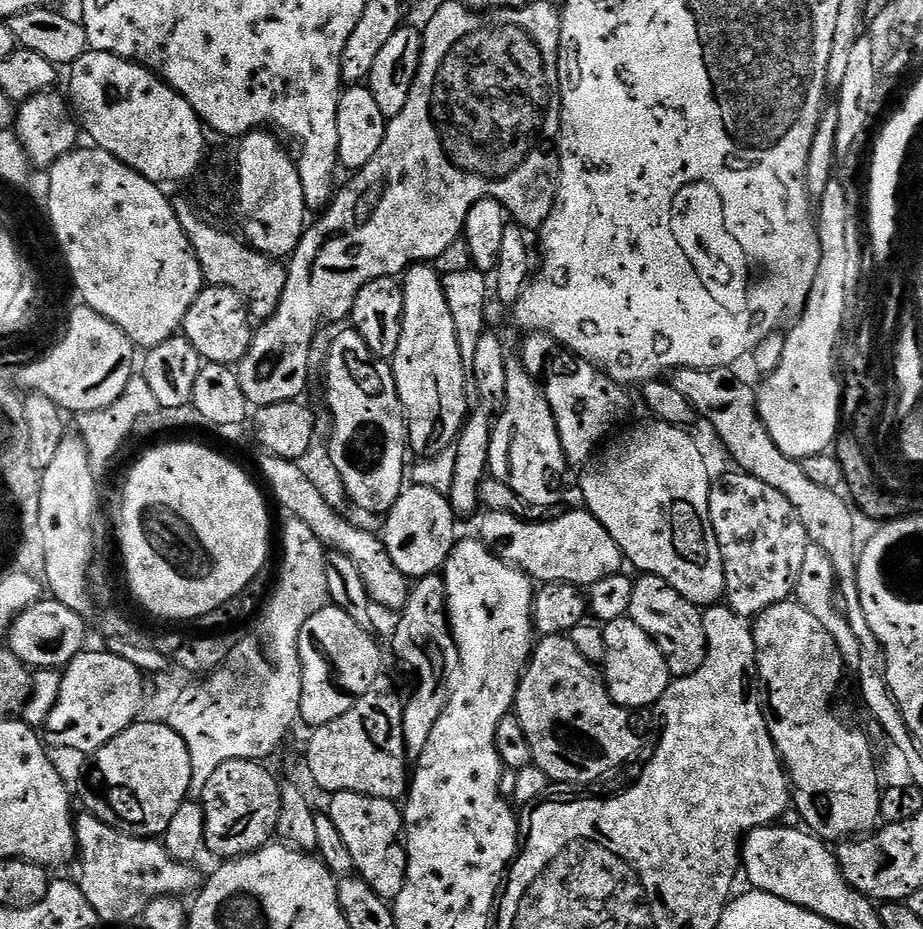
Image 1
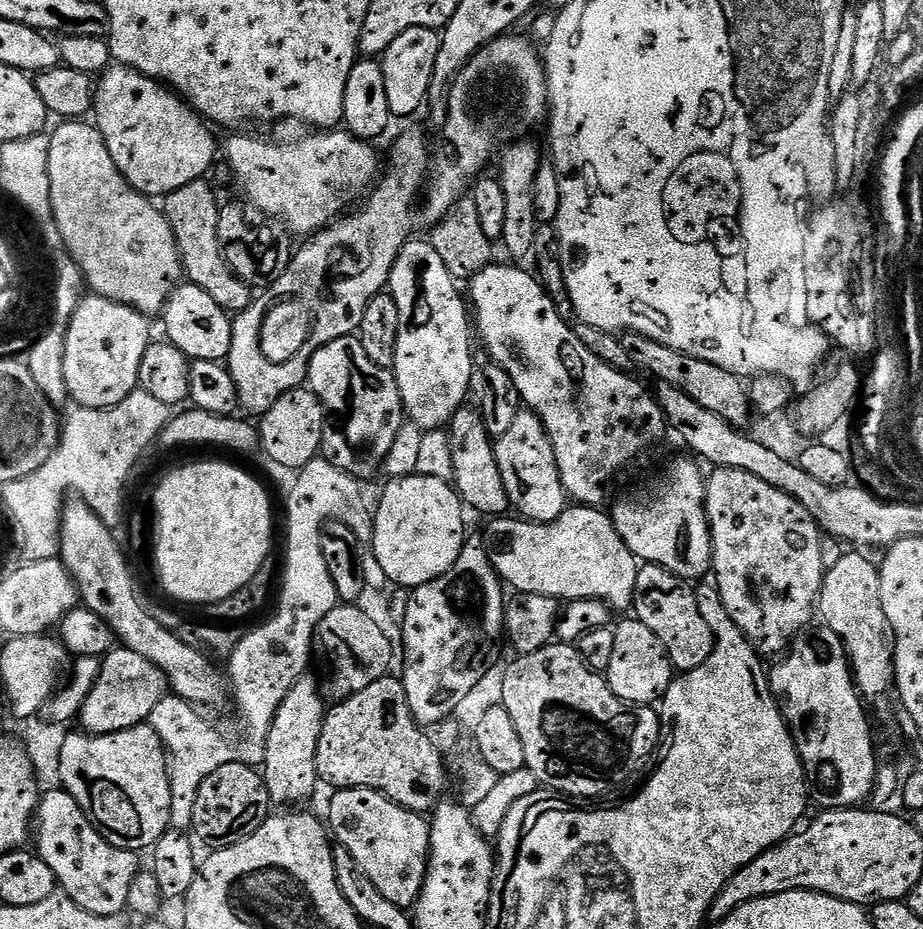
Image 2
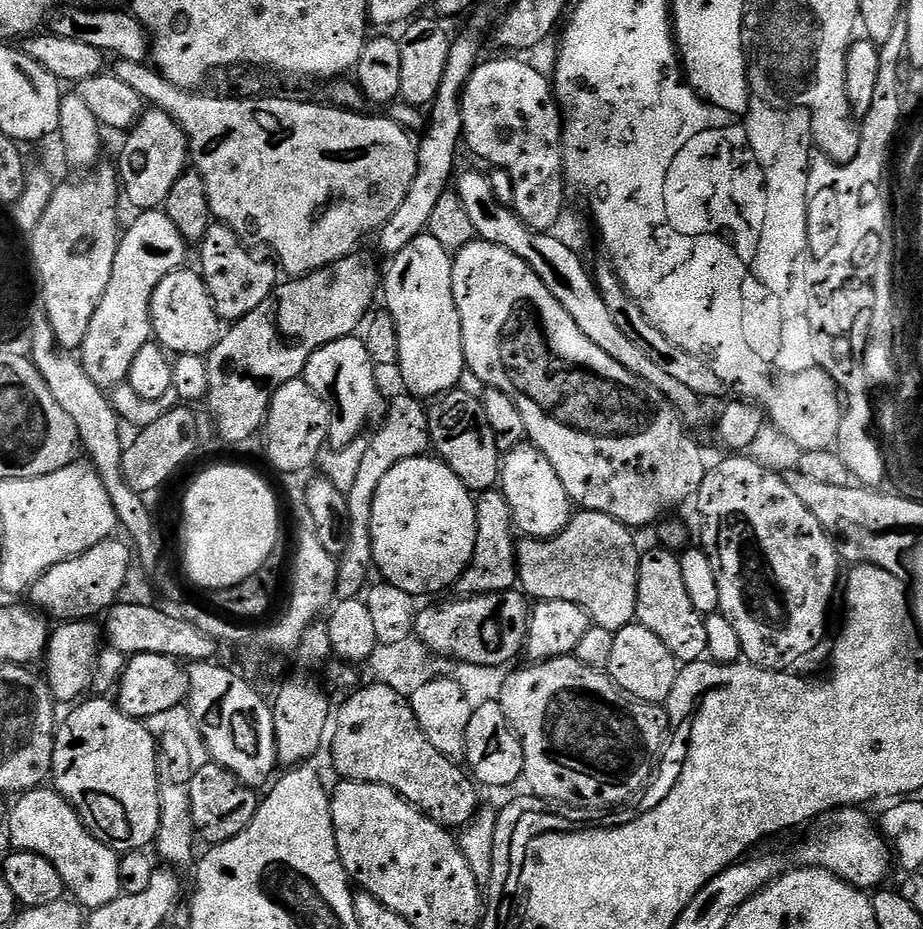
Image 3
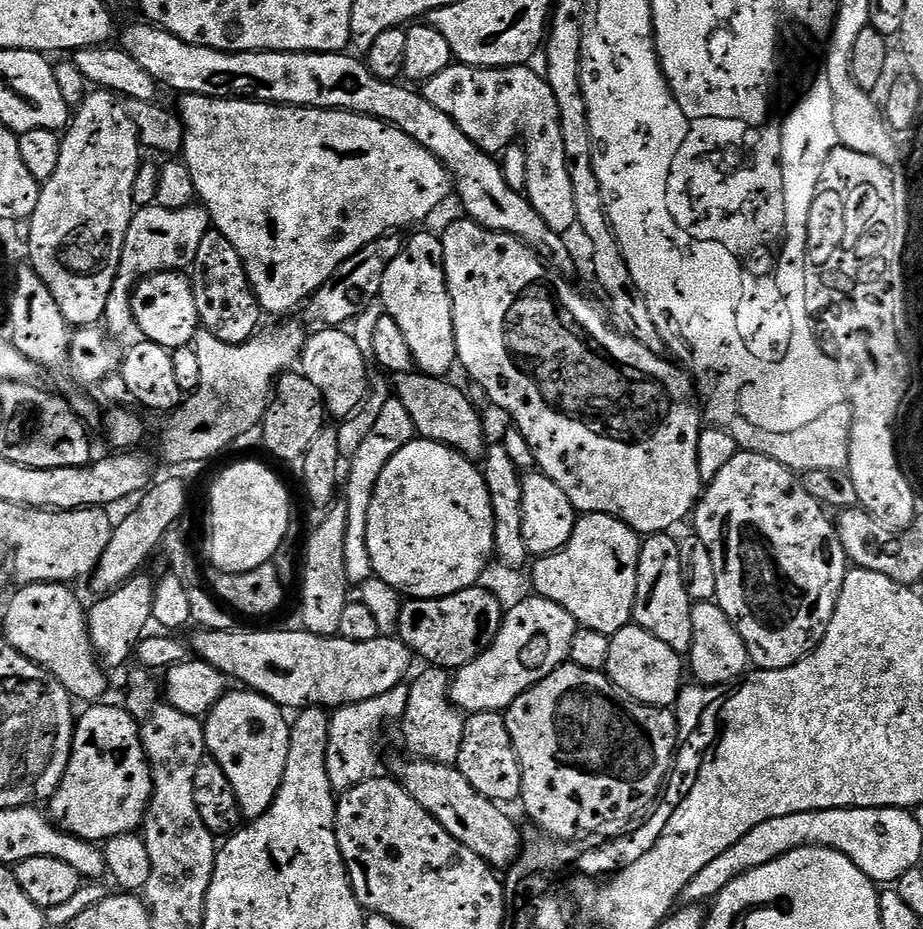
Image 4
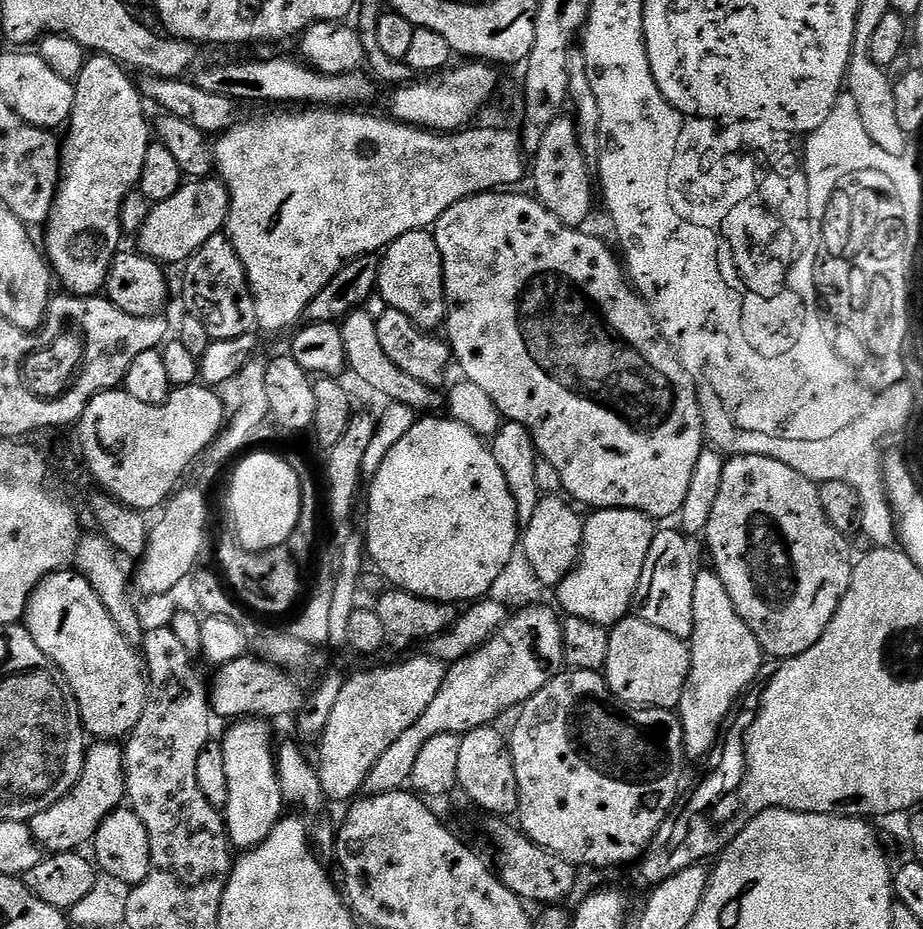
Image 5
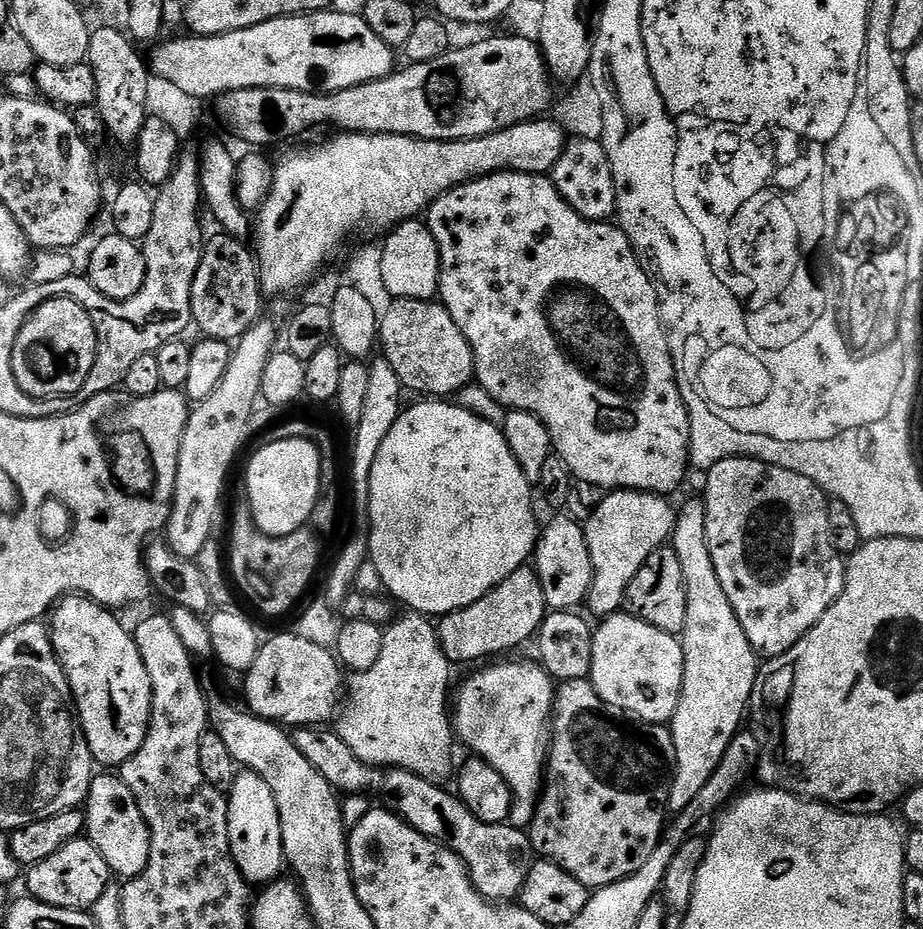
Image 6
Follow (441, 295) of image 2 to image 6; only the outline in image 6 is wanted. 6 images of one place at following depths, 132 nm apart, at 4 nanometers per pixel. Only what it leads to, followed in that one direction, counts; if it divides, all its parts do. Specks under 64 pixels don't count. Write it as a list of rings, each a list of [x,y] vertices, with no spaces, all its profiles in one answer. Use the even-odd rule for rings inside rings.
[[[405,220],[383,237],[382,277],[386,289],[397,300],[432,300],[439,293],[440,255],[427,223]]]

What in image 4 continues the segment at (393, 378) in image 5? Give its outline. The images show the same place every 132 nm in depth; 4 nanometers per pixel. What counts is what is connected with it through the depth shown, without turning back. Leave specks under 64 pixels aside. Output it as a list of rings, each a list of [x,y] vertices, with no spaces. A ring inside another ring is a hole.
[[[402,372],[394,380],[394,396],[399,399],[413,418],[415,431],[423,439],[433,440],[450,446],[456,452],[469,458],[483,457],[484,420],[472,400],[456,384],[447,384],[447,379],[438,376],[425,376],[423,372]]]

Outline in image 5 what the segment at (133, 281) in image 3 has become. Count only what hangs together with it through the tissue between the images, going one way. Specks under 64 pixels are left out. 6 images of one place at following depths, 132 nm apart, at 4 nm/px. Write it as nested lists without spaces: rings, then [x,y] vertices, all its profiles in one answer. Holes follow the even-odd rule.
[[[219,178],[184,183],[174,198],[166,198],[166,202],[147,209],[148,217],[140,228],[139,251],[161,266],[183,265],[205,242],[225,231],[231,201],[228,188]]]

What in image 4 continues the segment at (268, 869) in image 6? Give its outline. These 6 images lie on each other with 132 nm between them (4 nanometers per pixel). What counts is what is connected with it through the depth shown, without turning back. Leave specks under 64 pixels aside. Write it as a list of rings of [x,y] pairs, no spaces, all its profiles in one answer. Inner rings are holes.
[[[229,690],[218,703],[212,707],[203,721],[204,746],[207,755],[216,761],[218,766],[226,774],[230,786],[234,786],[234,794],[238,798],[238,806],[241,813],[249,821],[257,820],[274,802],[274,798],[280,789],[280,783],[286,770],[286,754],[290,752],[290,731],[289,717],[284,717],[282,708],[268,700],[261,692],[251,690]]]

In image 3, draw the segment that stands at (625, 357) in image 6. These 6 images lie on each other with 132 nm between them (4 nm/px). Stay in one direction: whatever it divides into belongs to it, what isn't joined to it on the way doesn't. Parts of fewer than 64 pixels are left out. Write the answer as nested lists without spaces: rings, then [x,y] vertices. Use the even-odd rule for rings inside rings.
[[[475,238],[465,248],[455,253],[452,262],[452,285],[454,286],[454,302],[458,306],[458,314],[462,322],[462,346],[464,347],[464,362],[469,373],[472,372],[481,380],[481,385],[502,390],[518,406],[518,414],[522,414],[522,422],[526,422],[526,437],[546,458],[550,458],[550,466],[554,466],[562,486],[566,486],[566,494],[577,509],[586,512],[597,512],[614,518],[619,524],[624,524],[629,530],[644,528],[647,524],[655,525],[663,521],[667,512],[675,510],[679,504],[695,497],[700,491],[706,463],[700,453],[700,444],[695,440],[684,419],[670,406],[668,399],[658,390],[654,390],[642,378],[630,374],[626,366],[618,366],[610,354],[605,354],[599,346],[594,346],[582,330],[578,330],[578,322],[566,314],[566,306],[546,290],[546,282],[534,274],[534,270],[518,254],[506,250],[506,246],[494,246],[494,242]]]

